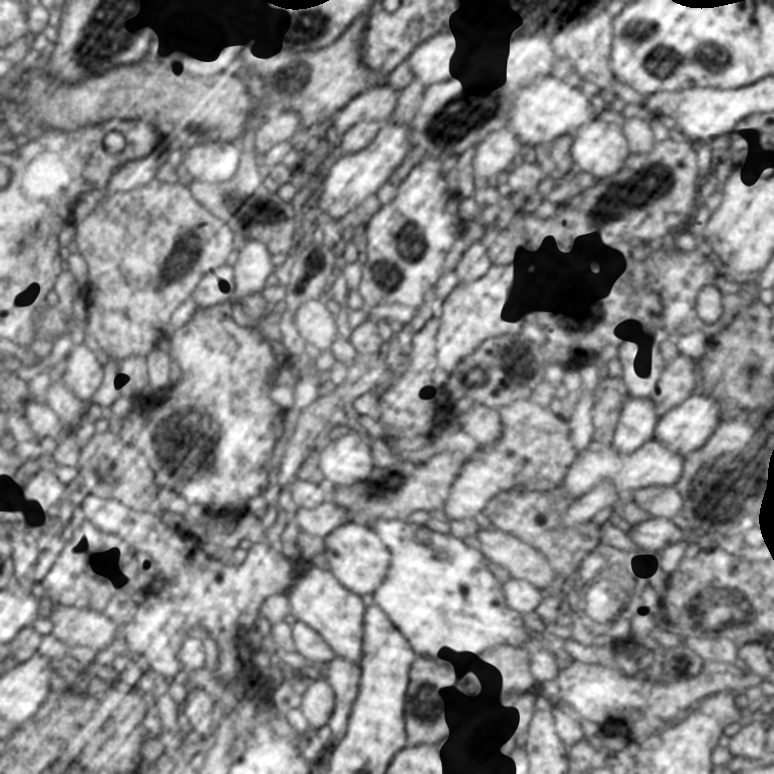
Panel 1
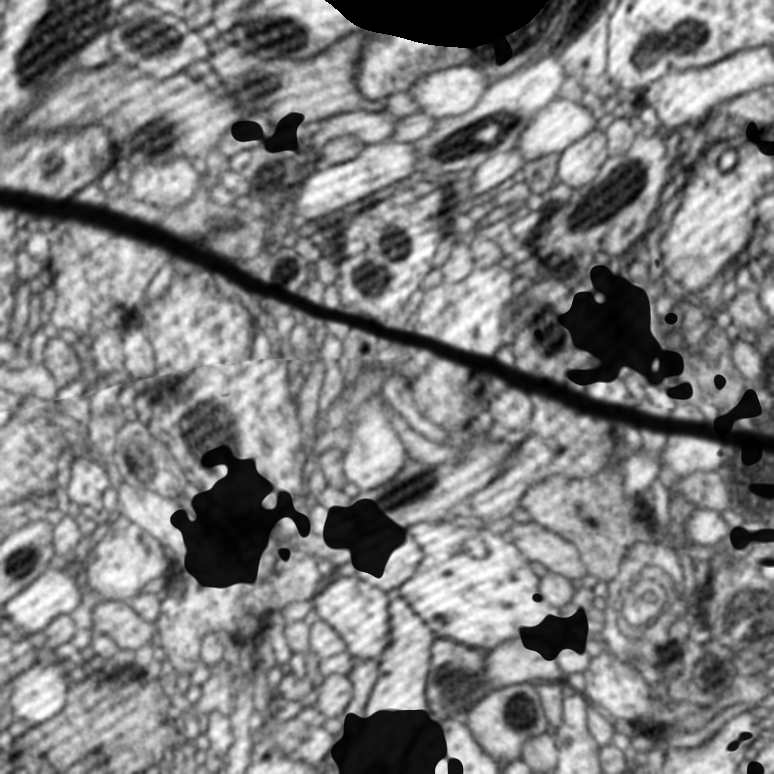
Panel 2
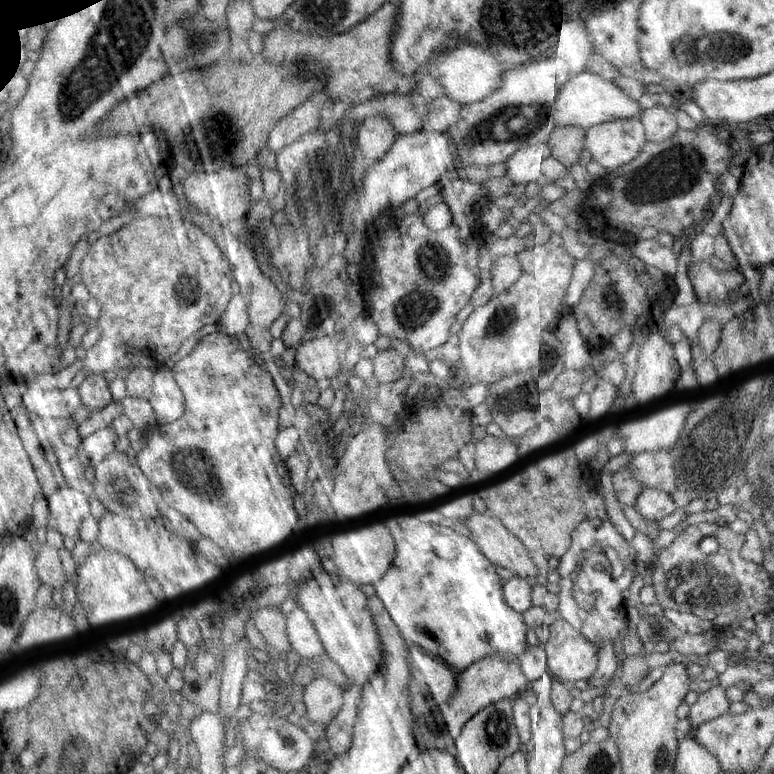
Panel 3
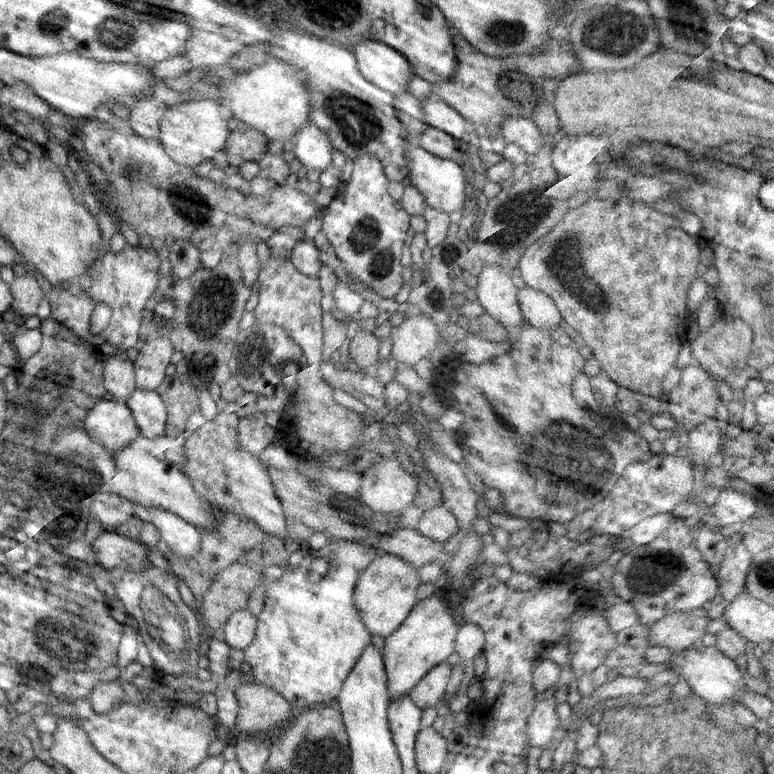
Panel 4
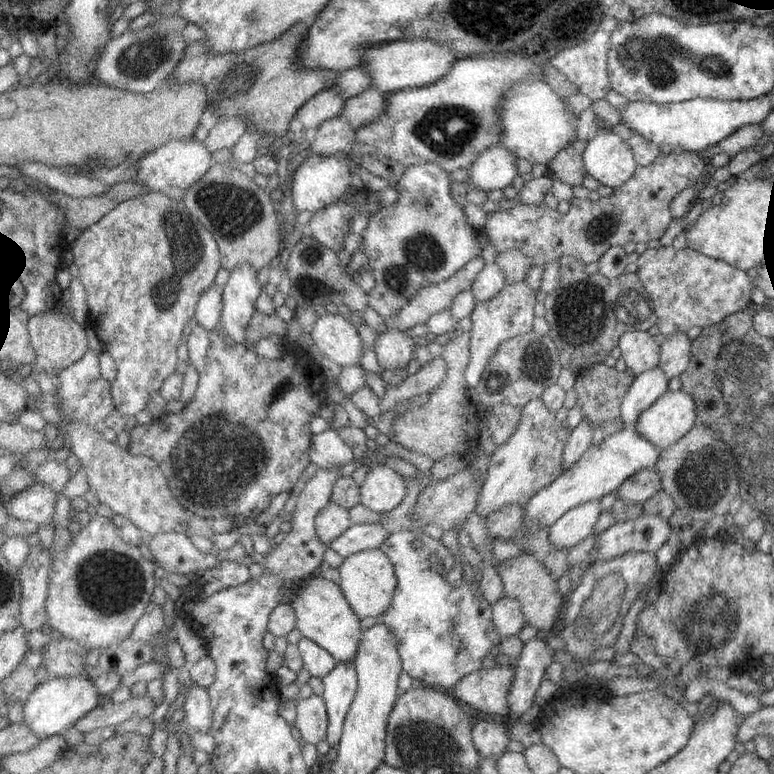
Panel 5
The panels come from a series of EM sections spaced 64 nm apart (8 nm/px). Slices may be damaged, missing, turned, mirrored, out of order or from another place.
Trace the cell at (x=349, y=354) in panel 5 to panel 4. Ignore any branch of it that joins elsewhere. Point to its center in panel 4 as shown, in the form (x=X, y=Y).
(x=415, y=337)

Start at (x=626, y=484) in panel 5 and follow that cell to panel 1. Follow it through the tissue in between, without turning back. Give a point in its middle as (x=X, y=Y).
(x=662, y=501)

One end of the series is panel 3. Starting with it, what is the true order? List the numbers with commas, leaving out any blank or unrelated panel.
3, 2, 1, 4, 5

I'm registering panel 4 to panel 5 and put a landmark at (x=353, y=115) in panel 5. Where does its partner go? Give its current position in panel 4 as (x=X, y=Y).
(x=427, y=127)

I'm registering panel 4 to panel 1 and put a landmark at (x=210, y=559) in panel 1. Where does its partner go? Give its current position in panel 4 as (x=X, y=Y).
(x=540, y=580)

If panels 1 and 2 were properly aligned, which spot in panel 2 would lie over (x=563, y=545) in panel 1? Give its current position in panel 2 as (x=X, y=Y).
(x=603, y=542)

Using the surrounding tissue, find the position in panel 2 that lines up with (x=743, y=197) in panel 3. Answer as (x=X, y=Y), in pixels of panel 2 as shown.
(x=681, y=212)

